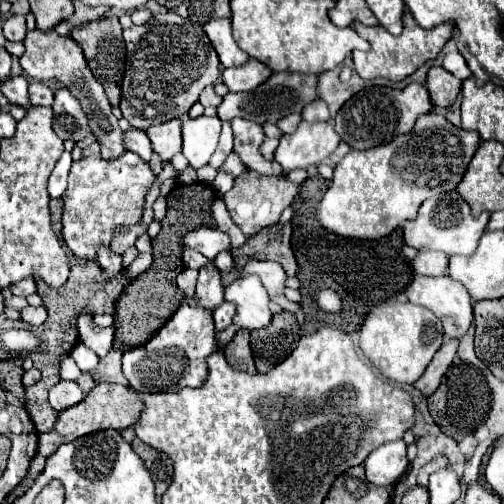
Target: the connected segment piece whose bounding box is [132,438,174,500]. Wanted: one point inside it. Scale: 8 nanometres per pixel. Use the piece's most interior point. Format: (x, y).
(160, 467)

